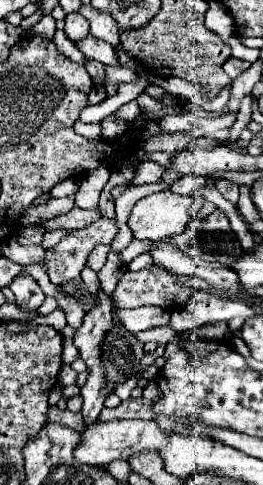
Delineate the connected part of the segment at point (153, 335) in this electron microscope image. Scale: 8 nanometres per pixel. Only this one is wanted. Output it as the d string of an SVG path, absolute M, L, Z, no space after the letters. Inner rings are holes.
M161 326L161 328L151 328L145 332L139 332L135 338L139 342L155 342L155 344L169 344L171 338L178 339L181 336L179 332L175 332L171 326Z

